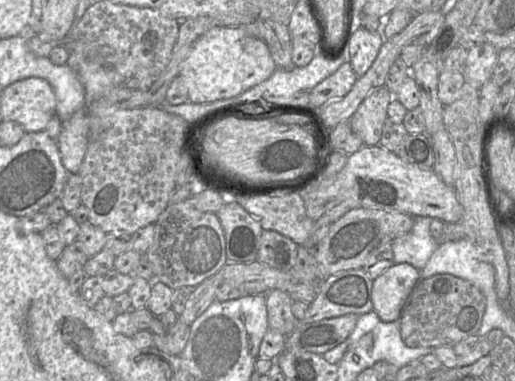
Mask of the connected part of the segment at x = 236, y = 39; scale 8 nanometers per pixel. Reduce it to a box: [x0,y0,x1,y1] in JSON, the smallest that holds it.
[179,27,277,103]

